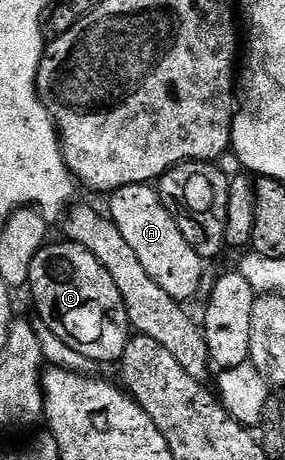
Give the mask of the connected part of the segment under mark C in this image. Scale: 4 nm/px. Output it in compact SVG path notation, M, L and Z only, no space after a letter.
M61 241L55 246L53 244L43 246L40 252L36 252L36 260L32 260L28 290L34 293L34 302L38 305L37 317L44 324L48 324L48 328L52 328L52 332L56 332L56 336L60 336L60 340L68 344L68 348L76 348L80 356L88 356L88 360L95 364L121 363L124 348L132 336L128 312L124 308L124 296L120 296L120 288L116 288L112 276L108 276L108 268L104 268L100 260L92 256L92 252L88 252L75 242Z

